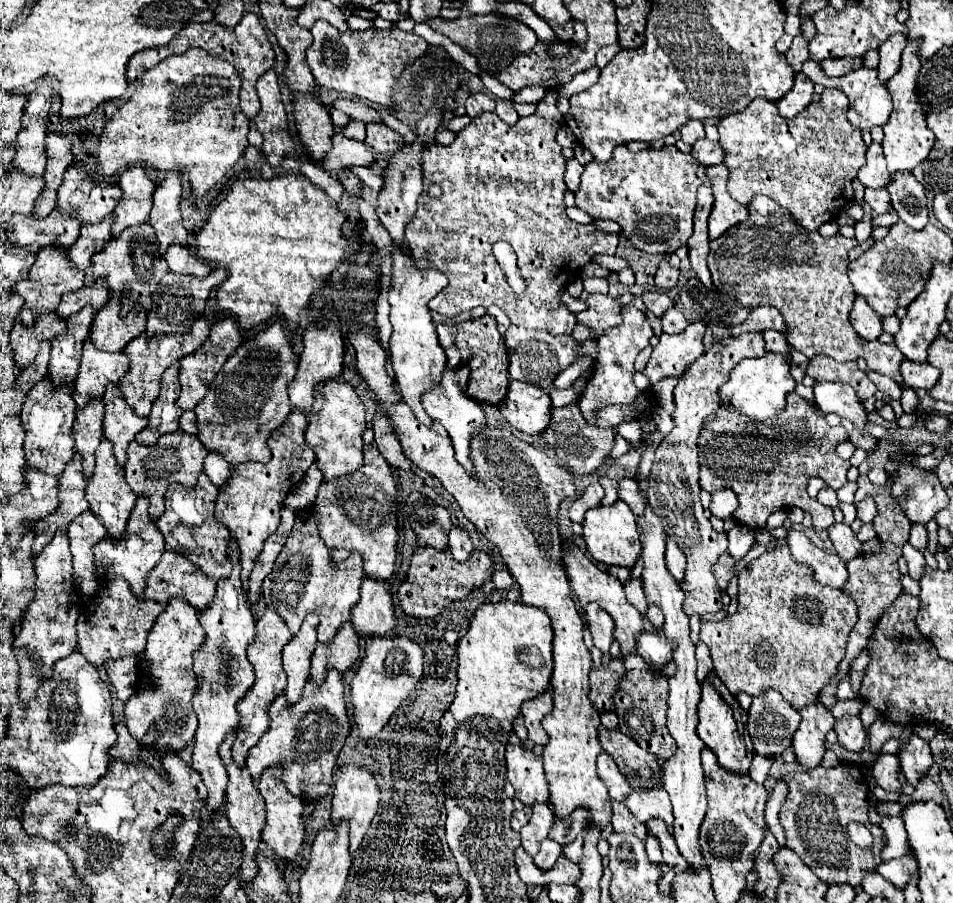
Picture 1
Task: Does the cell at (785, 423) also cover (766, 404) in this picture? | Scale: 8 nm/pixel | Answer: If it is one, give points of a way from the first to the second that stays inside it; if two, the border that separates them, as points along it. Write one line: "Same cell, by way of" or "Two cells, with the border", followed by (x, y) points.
Two cells, with the border (750, 423), (752, 425), (756, 425), (765, 423), (769, 421), (769, 419), (777, 418), (786, 407), (787, 395), (790, 392), (794, 391)

